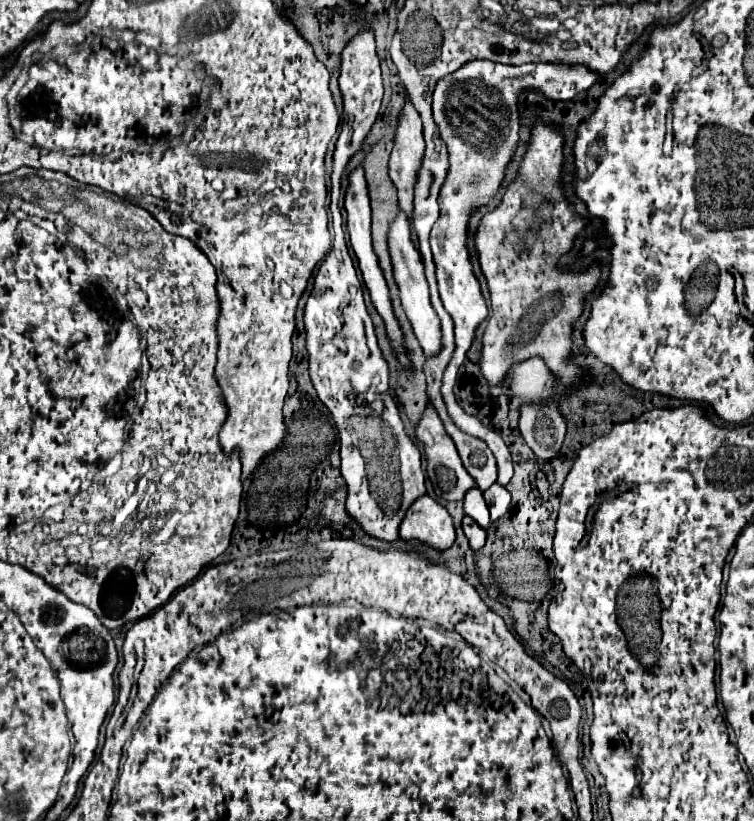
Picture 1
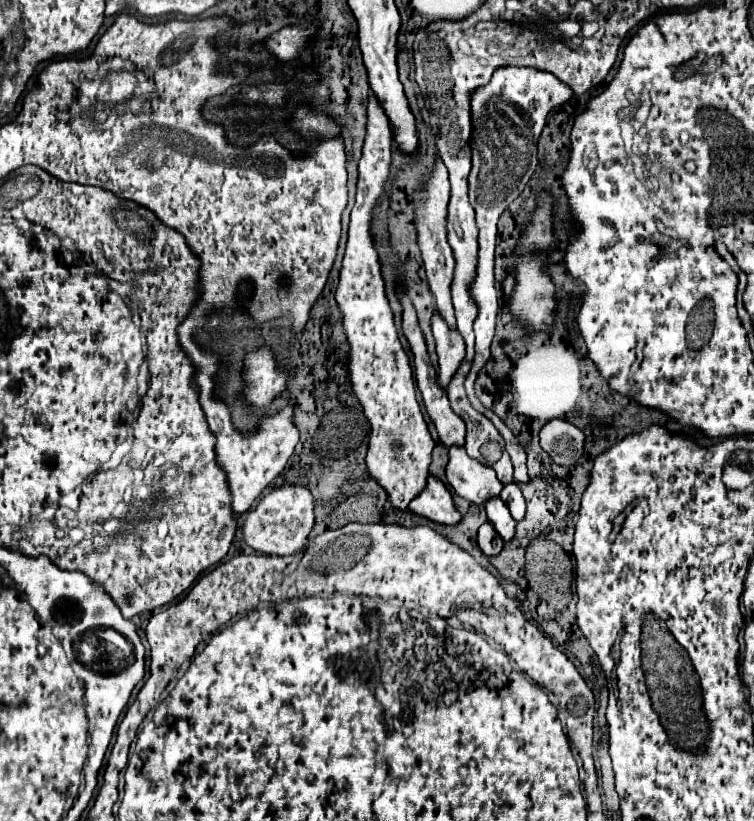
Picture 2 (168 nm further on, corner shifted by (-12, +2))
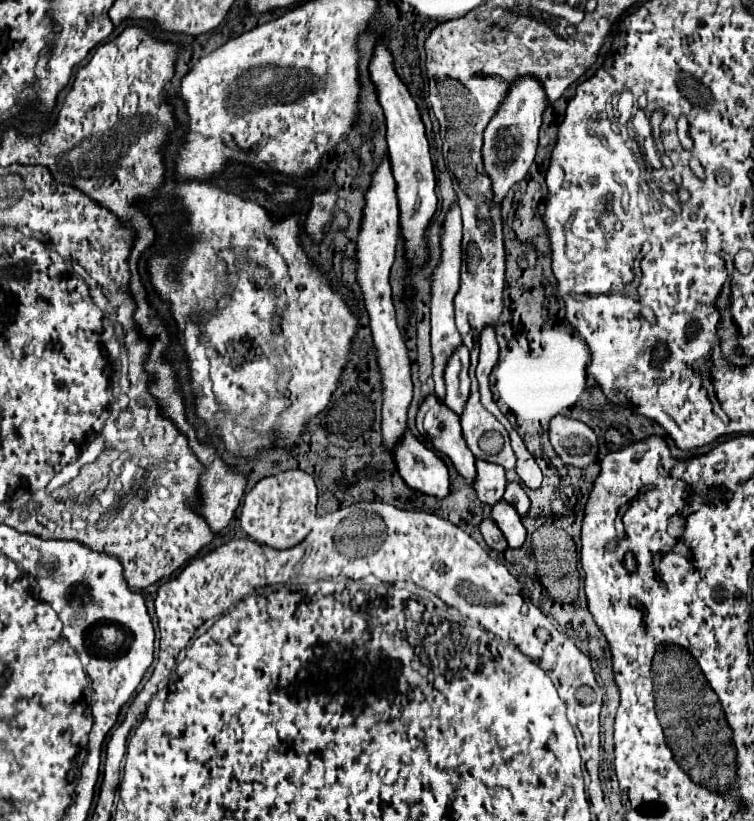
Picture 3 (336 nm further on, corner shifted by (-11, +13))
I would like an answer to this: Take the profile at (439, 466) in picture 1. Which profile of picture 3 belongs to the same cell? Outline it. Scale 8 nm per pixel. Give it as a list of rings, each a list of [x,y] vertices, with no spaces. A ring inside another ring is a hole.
[[[477,461],[477,479],[473,483],[477,497],[487,503],[495,505],[501,501],[503,491],[505,491],[507,479],[505,479],[505,469],[501,465],[491,465],[487,461]]]

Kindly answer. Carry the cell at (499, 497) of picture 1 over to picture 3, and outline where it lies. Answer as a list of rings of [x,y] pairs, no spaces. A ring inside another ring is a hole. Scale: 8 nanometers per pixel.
[[[507,483],[503,499],[517,509],[517,513],[523,517],[529,511],[529,497],[525,495],[523,487],[519,483]]]

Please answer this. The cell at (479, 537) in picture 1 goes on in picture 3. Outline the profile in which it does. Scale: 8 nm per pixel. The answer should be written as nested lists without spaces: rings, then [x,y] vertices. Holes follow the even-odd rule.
[[[485,519],[485,521],[481,521],[479,531],[481,531],[485,543],[487,543],[491,549],[495,549],[495,551],[505,551],[505,549],[507,549],[507,541],[505,541],[503,533],[499,531],[499,527],[495,525],[493,519]]]

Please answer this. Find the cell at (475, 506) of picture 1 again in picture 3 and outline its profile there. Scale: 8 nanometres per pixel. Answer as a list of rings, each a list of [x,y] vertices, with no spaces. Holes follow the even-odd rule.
[[[499,501],[493,507],[491,517],[495,519],[497,527],[503,531],[503,535],[505,535],[511,549],[521,549],[525,545],[527,529],[523,527],[519,513],[515,509],[511,509],[511,505],[507,505],[505,501]]]

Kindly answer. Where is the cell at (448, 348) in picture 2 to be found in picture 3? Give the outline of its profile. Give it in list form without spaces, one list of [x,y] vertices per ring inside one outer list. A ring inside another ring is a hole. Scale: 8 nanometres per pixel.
[[[461,345],[445,369],[445,385],[447,385],[445,405],[457,415],[463,413],[465,403],[469,399],[471,381],[469,381],[467,371],[469,371],[469,349],[465,345]]]

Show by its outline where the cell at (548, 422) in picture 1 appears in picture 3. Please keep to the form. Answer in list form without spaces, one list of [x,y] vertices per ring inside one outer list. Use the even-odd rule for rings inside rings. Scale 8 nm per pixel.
[[[557,415],[551,419],[549,435],[555,453],[563,459],[565,465],[583,469],[589,463],[597,461],[599,441],[593,429],[585,423]]]

